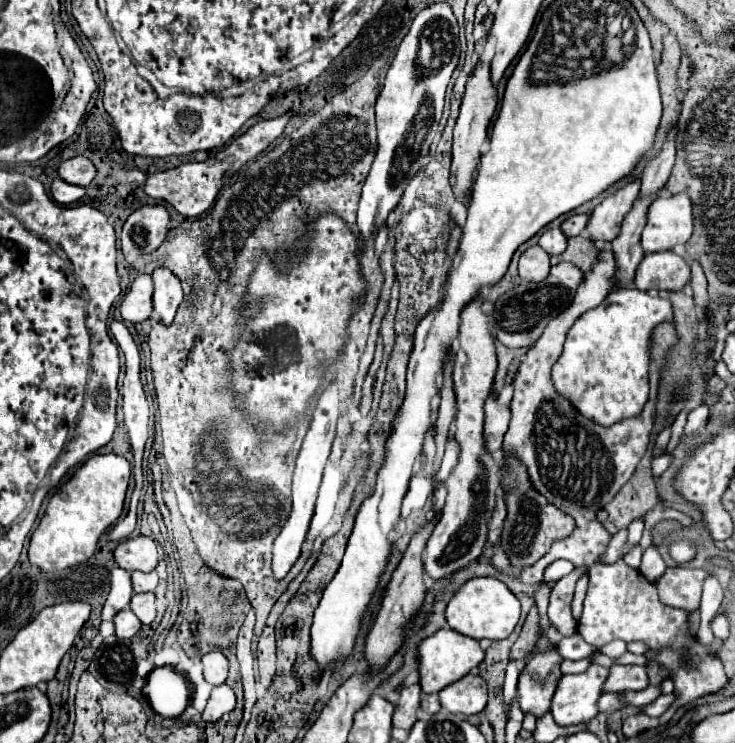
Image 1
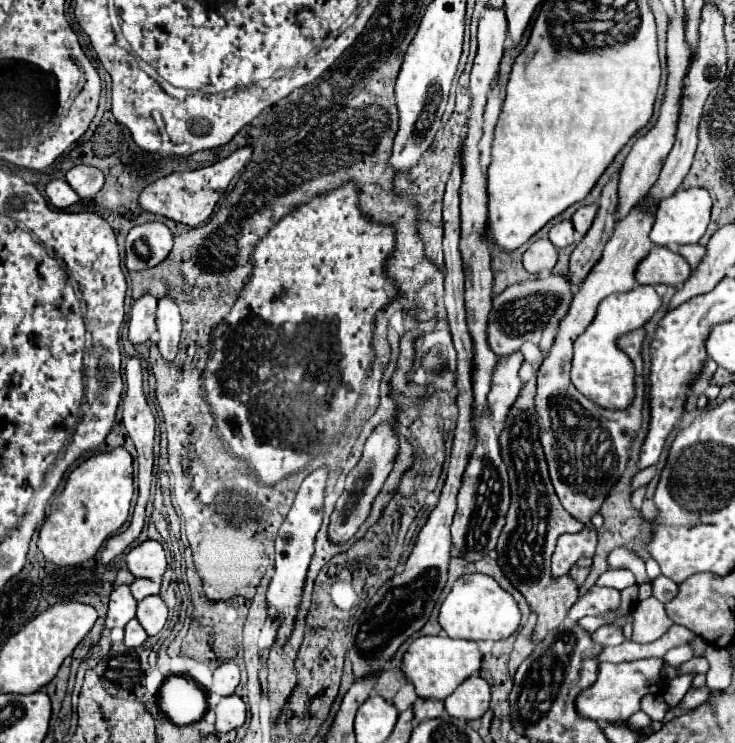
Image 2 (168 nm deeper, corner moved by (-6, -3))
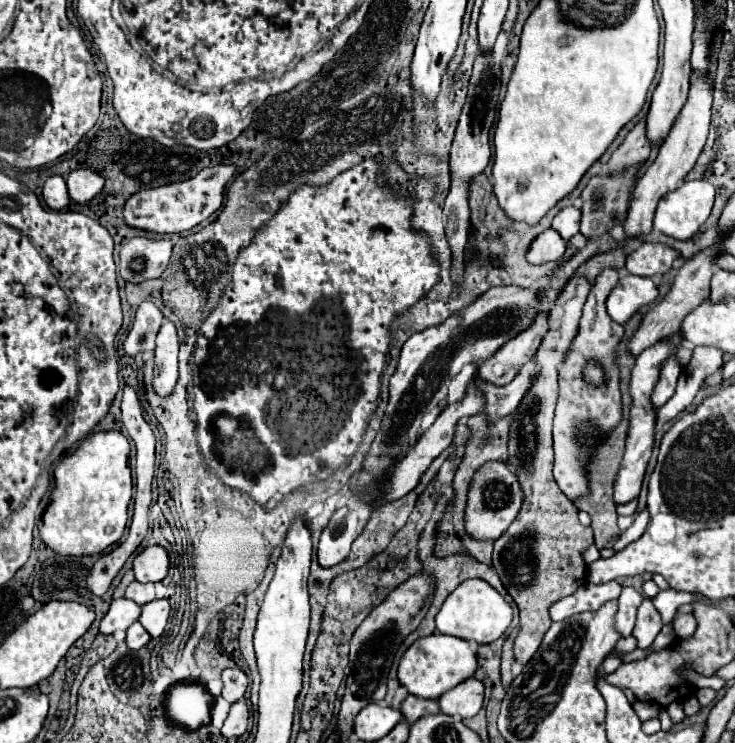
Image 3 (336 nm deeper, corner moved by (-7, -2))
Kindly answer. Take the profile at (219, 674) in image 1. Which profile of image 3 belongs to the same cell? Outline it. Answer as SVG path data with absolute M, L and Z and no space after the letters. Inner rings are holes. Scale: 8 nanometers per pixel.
M240 668L222 670L222 682L224 682L222 698L226 698L230 704L238 702L244 696L246 688L248 688L248 678Z

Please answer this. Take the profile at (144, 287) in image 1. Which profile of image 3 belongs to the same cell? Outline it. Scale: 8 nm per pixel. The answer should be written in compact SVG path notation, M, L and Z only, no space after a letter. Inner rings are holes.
M142 302L136 310L132 330L128 332L124 340L124 352L128 356L136 356L138 352L154 350L154 340L156 340L162 320L164 316L158 310L158 306L154 306L152 302Z

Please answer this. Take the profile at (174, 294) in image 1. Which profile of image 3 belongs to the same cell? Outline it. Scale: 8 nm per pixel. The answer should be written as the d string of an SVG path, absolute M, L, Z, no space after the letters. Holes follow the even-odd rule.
M172 322L160 326L154 356L154 388L166 396L174 390L178 380L178 334Z

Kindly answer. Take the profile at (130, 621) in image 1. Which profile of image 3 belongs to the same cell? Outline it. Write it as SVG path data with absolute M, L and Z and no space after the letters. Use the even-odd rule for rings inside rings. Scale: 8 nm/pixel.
M134 622L126 634L126 646L130 650L138 650L138 648L146 646L148 642L150 642L150 634L146 632L146 628L140 622Z

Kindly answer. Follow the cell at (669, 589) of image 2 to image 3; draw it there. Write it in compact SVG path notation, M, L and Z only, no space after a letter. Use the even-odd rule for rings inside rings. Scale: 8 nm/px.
M668 588L668 590L660 590L660 592L652 598L652 602L654 602L656 610L662 614L664 624L668 624L668 622L674 618L678 606L690 604L690 602L692 602L692 596L690 596L688 592L678 592L678 590L674 590L674 588Z

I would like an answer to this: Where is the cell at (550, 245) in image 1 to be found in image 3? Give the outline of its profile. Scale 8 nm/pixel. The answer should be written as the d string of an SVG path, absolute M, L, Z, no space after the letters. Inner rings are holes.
M568 206L564 210L560 210L556 214L556 218L552 220L552 228L566 240L570 242L570 238L574 234L578 234L578 228L580 228L580 210L574 208L574 206Z

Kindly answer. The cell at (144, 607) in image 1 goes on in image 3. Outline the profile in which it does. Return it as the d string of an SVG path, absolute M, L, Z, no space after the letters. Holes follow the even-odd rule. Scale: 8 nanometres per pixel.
M152 600L150 604L142 606L142 614L140 614L140 622L142 626L148 630L148 634L152 638L158 638L168 622L168 614L170 614L170 604L168 600Z

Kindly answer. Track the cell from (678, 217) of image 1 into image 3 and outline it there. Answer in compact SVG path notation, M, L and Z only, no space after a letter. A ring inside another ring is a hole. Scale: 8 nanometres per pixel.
M684 182L660 200L654 216L654 230L676 240L690 240L710 216L712 204L714 186L710 182Z

